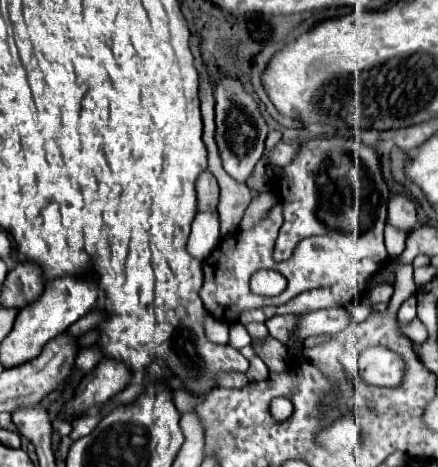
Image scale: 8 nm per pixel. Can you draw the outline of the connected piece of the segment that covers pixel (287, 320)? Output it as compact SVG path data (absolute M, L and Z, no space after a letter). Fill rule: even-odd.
M273 316L273 318L265 320L265 326L273 338L287 344L289 332L295 328L295 316Z

